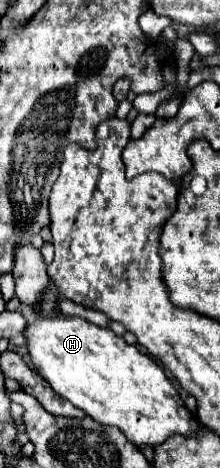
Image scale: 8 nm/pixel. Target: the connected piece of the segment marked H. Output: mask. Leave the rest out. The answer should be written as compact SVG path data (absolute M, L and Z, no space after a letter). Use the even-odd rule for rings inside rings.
M38 316L32 324L26 328L26 340L28 340L28 352L32 358L32 364L36 372L50 382L52 390L60 394L62 398L70 400L76 408L84 410L92 420L100 424L110 424L120 428L132 444L140 446L158 446L164 440L168 440L174 434L180 436L194 436L194 432L200 430L200 418L194 410L190 410L180 394L176 392L172 380L166 376L164 368L148 354L142 354L136 346L128 346L122 336L116 336L108 328L98 328L86 320L80 318L68 318L68 316L52 316L44 318Z

